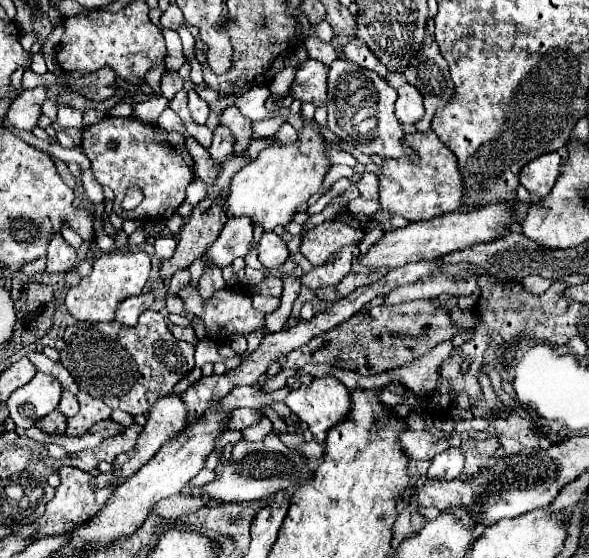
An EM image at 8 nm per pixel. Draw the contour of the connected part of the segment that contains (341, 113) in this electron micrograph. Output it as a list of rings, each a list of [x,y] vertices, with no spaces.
[[[338,58],[330,64],[328,72],[328,128],[352,144],[362,154],[378,154],[380,158],[418,158],[412,148],[408,148],[402,138],[398,118],[394,116],[396,90],[372,70],[360,68],[346,58]]]

